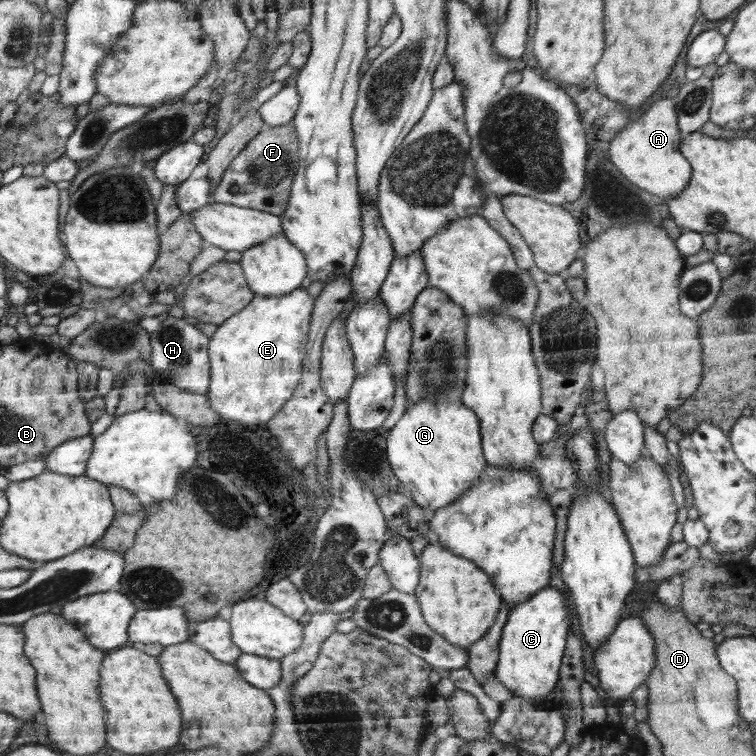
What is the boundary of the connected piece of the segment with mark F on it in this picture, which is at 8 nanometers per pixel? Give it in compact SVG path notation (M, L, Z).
M288 123L260 132L244 147L223 173L210 202L228 203L251 209L268 211L280 216L290 204L291 188L299 167L299 140L295 127Z

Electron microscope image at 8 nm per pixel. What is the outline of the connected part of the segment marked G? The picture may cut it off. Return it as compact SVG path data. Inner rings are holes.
M461 400L410 402L398 422L389 429L387 459L394 476L410 488L412 501L431 514L458 501L487 468L480 419Z

